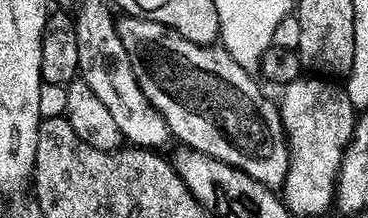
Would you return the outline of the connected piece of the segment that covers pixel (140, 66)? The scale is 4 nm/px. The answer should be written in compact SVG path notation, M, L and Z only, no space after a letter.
M118 18L117 32L123 41L123 49L127 49L127 57L143 93L165 118L170 136L176 142L178 139L182 148L223 161L265 187L284 188L289 172L289 138L285 135L281 108L261 92L262 84L250 72L243 70L220 46L200 47L171 28L146 19Z

